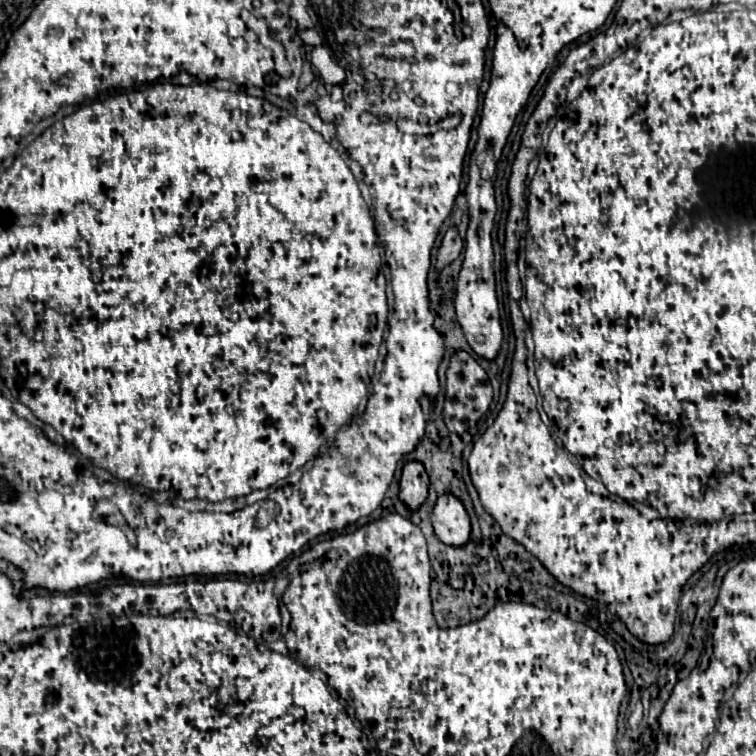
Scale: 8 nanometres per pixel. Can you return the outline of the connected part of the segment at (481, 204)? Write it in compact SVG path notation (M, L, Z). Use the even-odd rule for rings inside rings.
M470 171L470 181L466 187L468 207L470 207L470 225L466 233L466 253L462 271L456 281L456 299L454 305L458 323L462 325L464 337L470 343L472 351L488 361L496 359L502 345L502 323L500 309L496 299L496 281L494 281L494 251L492 251L492 229L497 205L494 201L494 180L482 183L478 171Z

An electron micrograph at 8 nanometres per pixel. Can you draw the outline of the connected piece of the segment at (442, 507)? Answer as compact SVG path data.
M454 495L438 497L438 503L432 511L432 527L436 537L450 547L462 547L470 539L468 513Z

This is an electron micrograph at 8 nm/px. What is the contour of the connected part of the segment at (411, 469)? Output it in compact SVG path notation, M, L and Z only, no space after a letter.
M410 461L404 465L402 479L400 479L400 501L410 509L416 511L428 497L428 475L424 465L418 461Z

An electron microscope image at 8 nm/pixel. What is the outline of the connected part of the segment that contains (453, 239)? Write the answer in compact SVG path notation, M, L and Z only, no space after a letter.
M450 227L442 239L442 245L438 249L438 257L436 257L436 269L442 269L446 265L450 265L454 259L458 259L458 255L462 253L464 241L458 235L456 227Z

